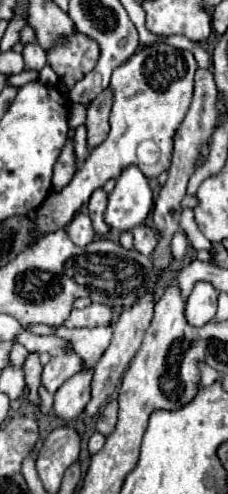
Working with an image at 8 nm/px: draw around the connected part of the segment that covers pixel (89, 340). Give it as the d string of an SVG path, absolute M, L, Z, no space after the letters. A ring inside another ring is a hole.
M35 325L31 327L31 331L37 335L57 335L71 341L75 351L79 351L83 359L91 359L93 365L105 353L111 341L111 325L101 325L93 329L67 329L65 325L59 325L59 327Z

